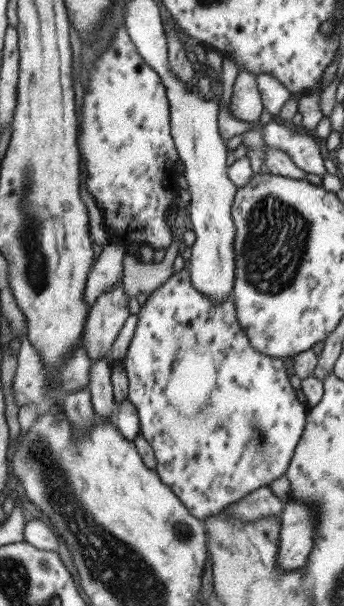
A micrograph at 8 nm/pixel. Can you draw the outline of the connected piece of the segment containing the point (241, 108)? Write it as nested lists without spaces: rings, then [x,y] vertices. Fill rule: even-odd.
[[[246,70],[238,71],[230,96],[231,115],[243,122],[256,122],[263,109],[256,87],[256,75]]]

